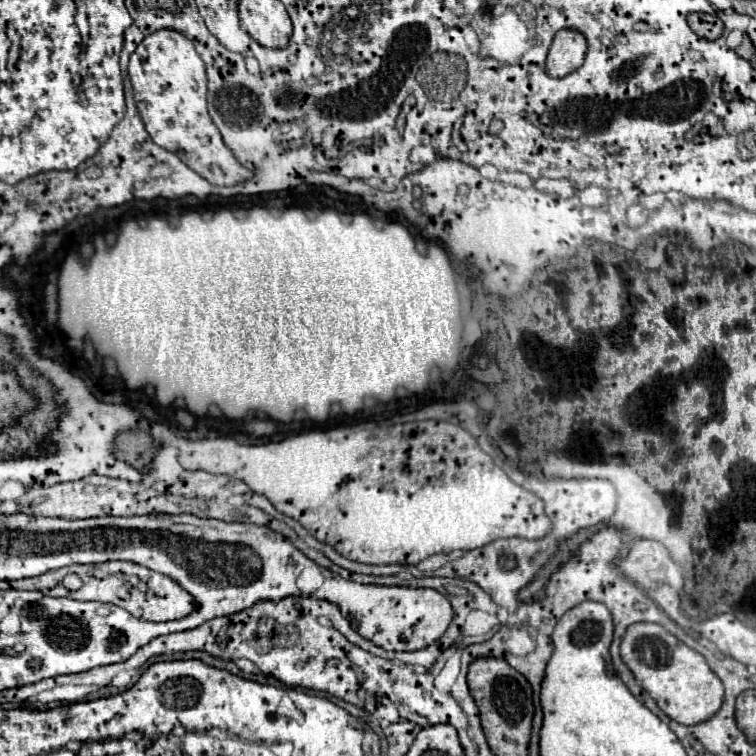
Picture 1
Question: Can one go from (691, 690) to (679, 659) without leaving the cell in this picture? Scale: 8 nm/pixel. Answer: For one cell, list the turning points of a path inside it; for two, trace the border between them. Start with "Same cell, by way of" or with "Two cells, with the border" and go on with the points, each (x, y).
Same cell, by way of (682, 676)

